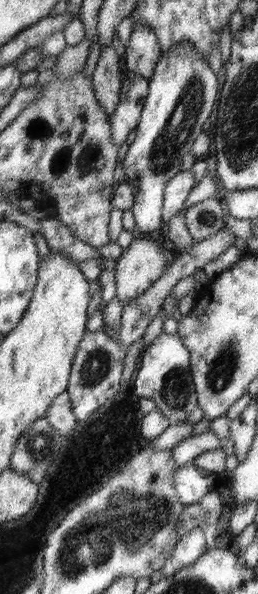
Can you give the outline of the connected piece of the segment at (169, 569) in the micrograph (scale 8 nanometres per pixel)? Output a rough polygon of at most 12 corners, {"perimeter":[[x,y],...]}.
{"perimeter":[[202,528],[179,537],[163,576],[195,563],[207,551]]}

